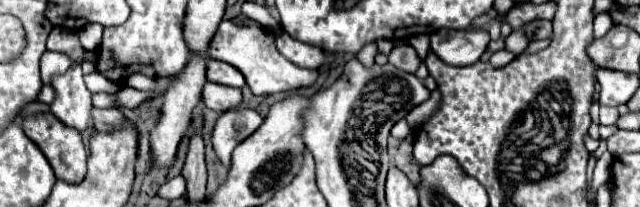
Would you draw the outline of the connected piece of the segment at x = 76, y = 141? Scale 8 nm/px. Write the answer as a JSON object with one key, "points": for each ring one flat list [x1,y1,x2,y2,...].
{"points":[[41,112,41,114,27,116,21,126,23,126,23,132,41,148,41,152,49,160,51,168,55,170,57,180,63,180,63,182,69,182,69,184,77,184,77,182,81,182,81,178,85,178,87,152,85,152,81,134,77,130,61,124,51,112]]}

